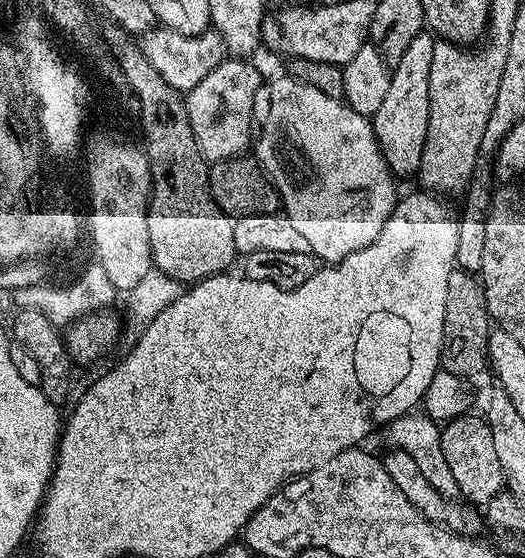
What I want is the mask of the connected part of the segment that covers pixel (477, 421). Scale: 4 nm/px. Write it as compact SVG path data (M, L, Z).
M471 413L456 417L441 428L444 461L452 469L458 495L474 505L489 505L497 495L503 494L506 475L500 469L500 460L492 442L492 429L481 414Z

